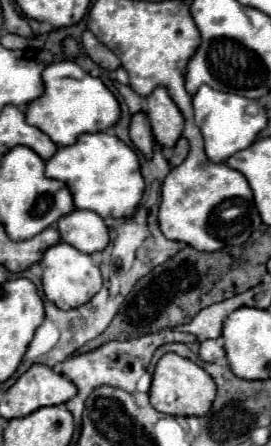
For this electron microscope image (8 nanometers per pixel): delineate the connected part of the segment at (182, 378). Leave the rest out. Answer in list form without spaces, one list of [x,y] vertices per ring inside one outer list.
[[[166,353],[154,369],[148,395],[150,395],[152,407],[160,413],[176,415],[176,417],[190,417],[190,415],[200,417],[210,411],[212,401],[216,397],[216,385],[210,379],[210,375],[202,367],[198,367],[194,361],[184,359],[176,353]]]

